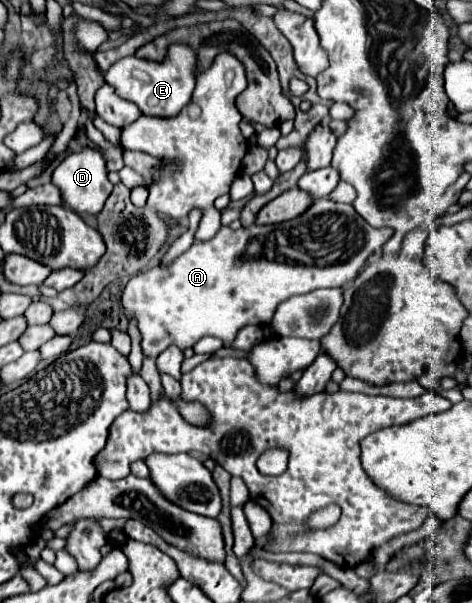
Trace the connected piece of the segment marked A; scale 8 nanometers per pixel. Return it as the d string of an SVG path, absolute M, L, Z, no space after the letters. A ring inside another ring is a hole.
M320 198L308 208L308 212L282 224L254 224L240 230L222 226L214 238L206 242L196 240L186 252L172 260L172 264L158 264L146 272L132 276L124 286L120 304L128 322L136 320L140 346L144 356L148 358L156 358L170 344L186 350L194 346L202 336L218 336L224 340L224 346L230 346L240 328L248 324L268 324L278 304L286 298L308 294L318 288L338 288L350 284L366 264L366 258L380 246L384 246L392 238L392 234L394 230L390 228L372 228L350 204L338 204Z

